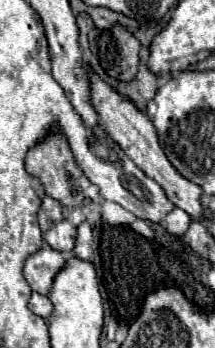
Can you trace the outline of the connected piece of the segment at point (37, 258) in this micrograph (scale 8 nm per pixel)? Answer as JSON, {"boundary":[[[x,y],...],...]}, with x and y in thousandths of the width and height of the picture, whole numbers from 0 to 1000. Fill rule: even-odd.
{"boundary":[[[200,704],[191,721],[172,721],[163,733],[144,733],[116,750],[107,784],[116,784],[116,802],[153,836],[219,848],[237,836],[256,790],[302,767],[302,756],[312,750],[274,721],[237,716],[228,704]]]}

